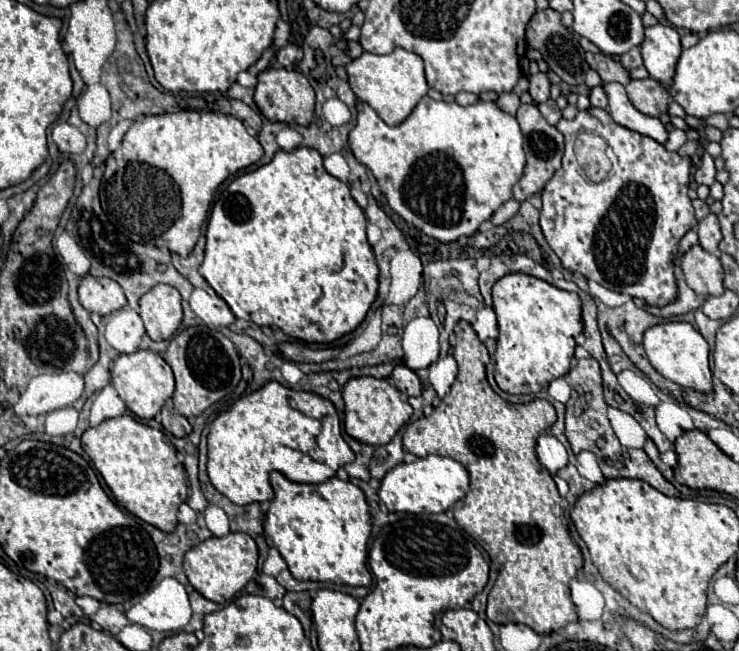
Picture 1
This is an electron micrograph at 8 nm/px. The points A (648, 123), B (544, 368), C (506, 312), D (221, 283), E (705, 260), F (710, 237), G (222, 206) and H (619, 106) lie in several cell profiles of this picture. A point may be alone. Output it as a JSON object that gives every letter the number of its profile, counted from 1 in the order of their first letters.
{"A":1,"B":2,"C":2,"D":3,"E":4,"F":5,"G":3,"H":1}

